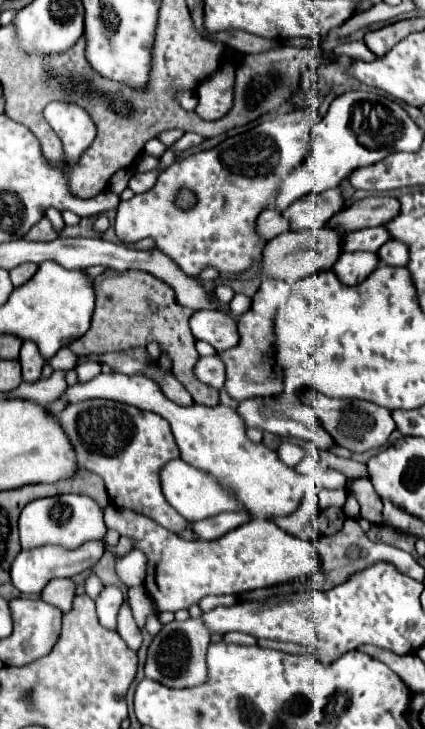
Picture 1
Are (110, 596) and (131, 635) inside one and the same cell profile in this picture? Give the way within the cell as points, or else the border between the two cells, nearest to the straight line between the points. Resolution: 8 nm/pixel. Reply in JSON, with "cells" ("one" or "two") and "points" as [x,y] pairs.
{"cells":"two","points":[[116,629],[117,613],[119,612],[121,605],[126,600]]}

